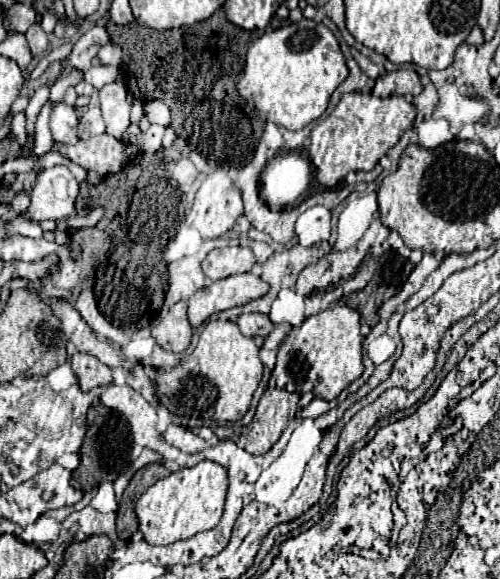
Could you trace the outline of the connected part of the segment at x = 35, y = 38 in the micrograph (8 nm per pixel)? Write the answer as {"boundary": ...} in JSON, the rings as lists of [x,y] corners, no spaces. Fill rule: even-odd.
{"boundary":[[[35,22],[29,30],[27,30],[27,42],[29,42],[29,48],[31,48],[31,54],[33,56],[41,56],[47,48],[47,34],[43,32],[43,28]]]}

